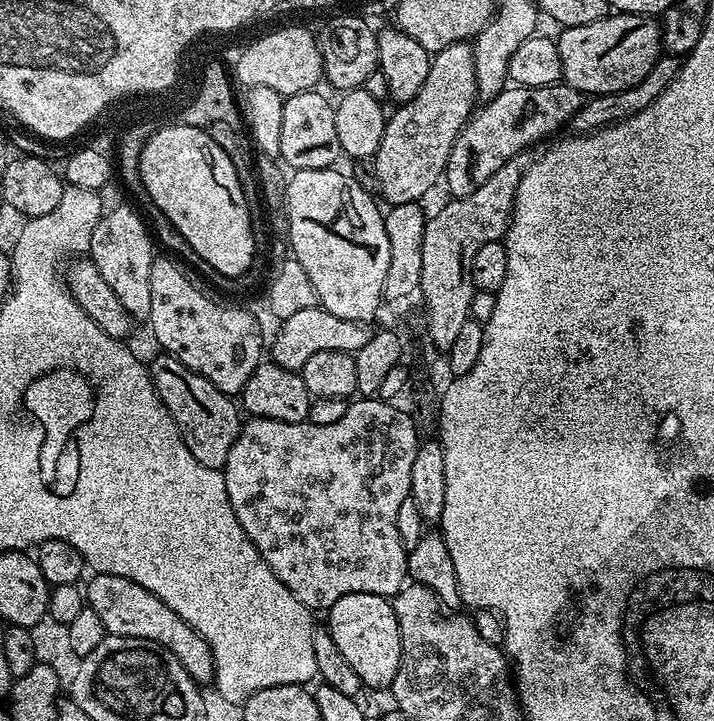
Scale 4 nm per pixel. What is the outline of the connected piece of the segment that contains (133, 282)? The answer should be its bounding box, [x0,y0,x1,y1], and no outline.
[88,208,154,321]

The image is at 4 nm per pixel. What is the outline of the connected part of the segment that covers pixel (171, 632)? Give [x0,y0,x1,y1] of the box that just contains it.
[86,572,215,686]

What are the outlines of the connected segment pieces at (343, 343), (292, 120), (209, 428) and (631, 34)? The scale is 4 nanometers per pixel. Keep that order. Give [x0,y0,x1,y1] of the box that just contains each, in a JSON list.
[[270,307,373,372],[279,90,342,170],[150,355,242,469],[556,12,662,97]]

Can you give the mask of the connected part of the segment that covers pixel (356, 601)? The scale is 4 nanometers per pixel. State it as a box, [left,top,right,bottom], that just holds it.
[326,594,400,689]

